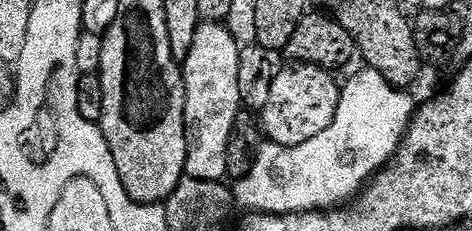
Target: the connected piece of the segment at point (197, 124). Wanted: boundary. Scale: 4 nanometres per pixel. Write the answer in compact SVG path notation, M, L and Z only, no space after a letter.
M203 22L197 38L193 38L193 50L181 61L185 82L186 175L190 179L222 181L227 176L225 150L229 150L229 134L241 116L241 90L237 90L240 51L226 26Z

